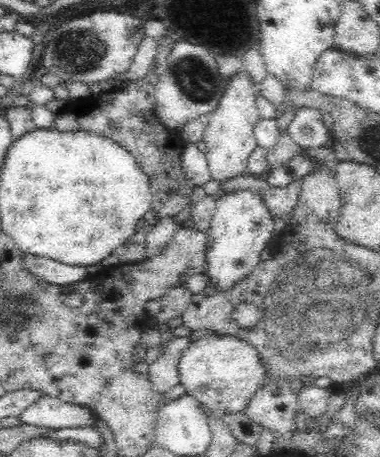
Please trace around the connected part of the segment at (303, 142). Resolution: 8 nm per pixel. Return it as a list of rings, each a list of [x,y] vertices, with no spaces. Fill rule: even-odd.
[[[296,107],[286,128],[294,144],[303,148],[328,146],[332,138],[323,125],[321,108]]]

